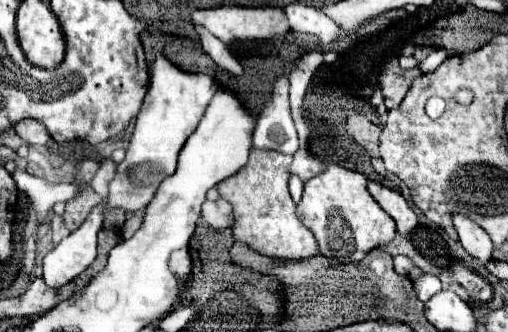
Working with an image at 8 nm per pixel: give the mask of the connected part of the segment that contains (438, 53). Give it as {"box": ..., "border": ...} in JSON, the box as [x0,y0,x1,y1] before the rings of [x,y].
{"box":[419,48,447,72],"border":[[[433,48],[431,54],[419,64],[419,68],[421,68],[423,72],[433,72],[439,64],[443,64],[445,58],[447,58],[447,52],[445,52],[443,48]]]}

